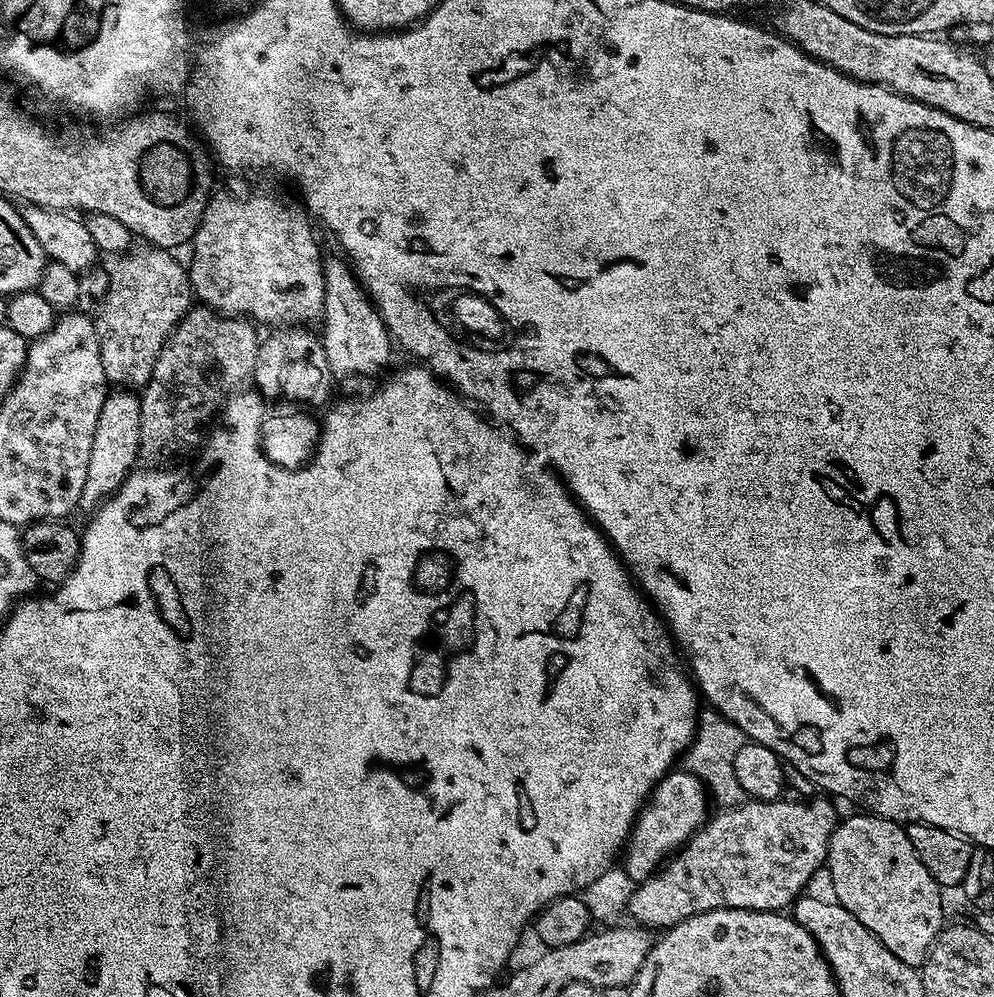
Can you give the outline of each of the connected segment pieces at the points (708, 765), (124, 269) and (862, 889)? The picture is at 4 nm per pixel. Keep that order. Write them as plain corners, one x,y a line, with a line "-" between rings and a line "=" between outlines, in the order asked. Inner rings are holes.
715,710
707,711
699,713
692,743
682,757
682,768
700,779
707,788
709,797
715,803
717,800
721,809
737,808
739,804
745,803
746,797
734,774
734,758
746,743
746,737
744,731
732,720
727,720
=
151,246
133,247
123,253
116,265
110,268
110,286
106,298
95,317
98,346
102,354
102,370
109,385
119,386
124,390
140,390
152,376
154,362
168,341
168,336
176,329
177,324
193,307
192,286
188,283
188,273
183,263
175,260
171,251
=
860,814
864,816
848,816
839,821
828,843
828,858
826,861
826,873
832,879
832,892
835,903
840,904
870,934
874,934
890,950
890,954
897,956
902,962
906,962
911,968
919,969
932,943
940,934
940,929
945,927
944,900
942,889
936,883
936,879
922,866
918,854
914,854
914,846
910,846
910,838
907,831
897,821
887,820
881,816

